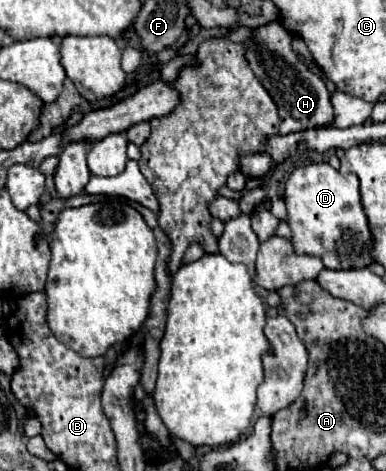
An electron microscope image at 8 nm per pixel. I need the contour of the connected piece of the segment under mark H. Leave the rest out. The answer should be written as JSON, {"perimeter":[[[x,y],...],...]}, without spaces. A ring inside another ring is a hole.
{"perimeter":[[[269,21],[251,29],[251,39],[245,41],[245,57],[265,91],[269,91],[281,117],[279,133],[287,135],[299,129],[311,129],[321,125],[333,125],[333,105],[323,79],[313,73],[291,47],[291,33],[279,23]]]}

